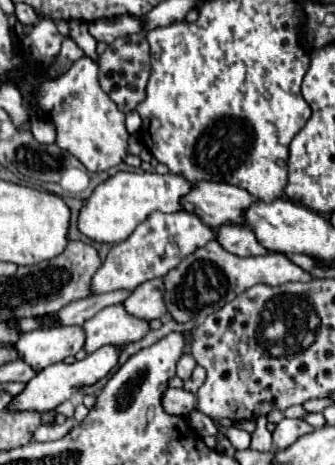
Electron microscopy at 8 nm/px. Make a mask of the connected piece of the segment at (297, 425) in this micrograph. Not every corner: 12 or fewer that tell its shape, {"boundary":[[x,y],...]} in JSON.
{"boundary":[[282,419],[272,433],[274,447],[286,449],[314,427],[304,419]]}

